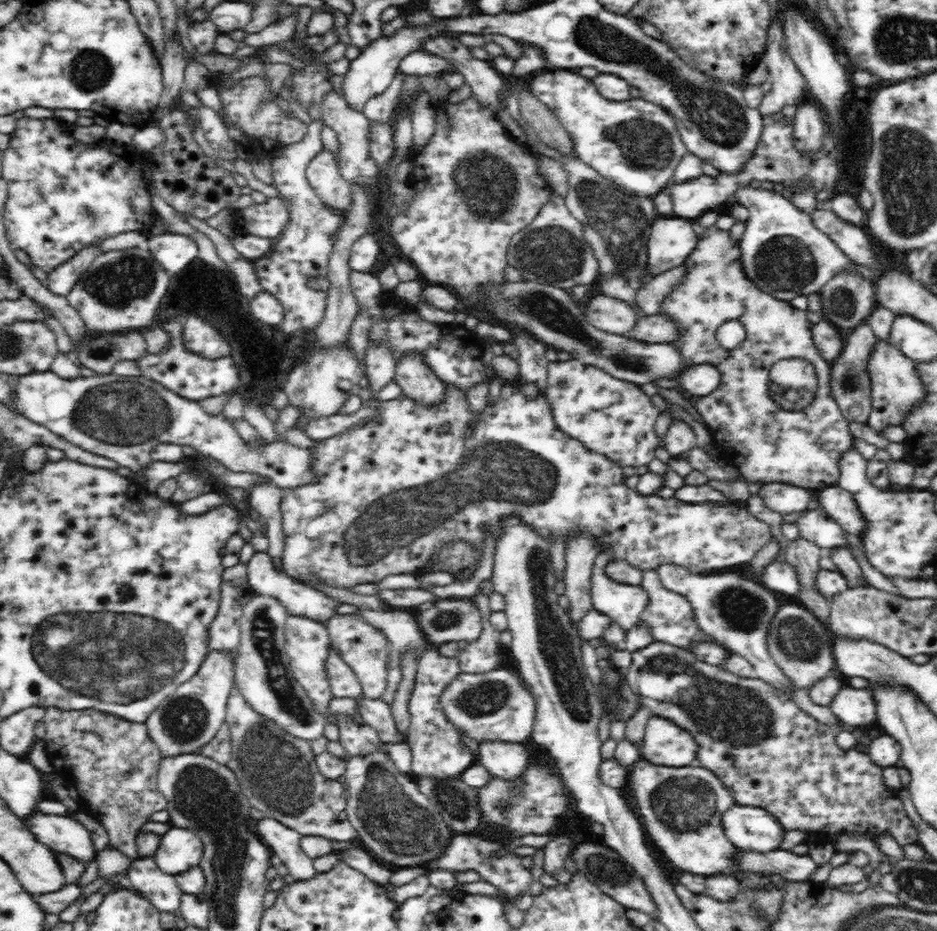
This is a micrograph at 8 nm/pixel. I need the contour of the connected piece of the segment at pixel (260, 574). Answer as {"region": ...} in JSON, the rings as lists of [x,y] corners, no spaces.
{"region":[[[256,551],[254,556],[250,558],[250,562],[245,566],[248,570],[248,585],[250,585],[250,589],[254,591],[255,595],[274,597],[278,603],[285,607],[288,614],[302,615],[303,618],[316,619],[316,622],[323,623],[327,623],[330,618],[334,618],[334,615],[337,614],[335,607],[340,603],[315,590],[310,585],[303,584],[303,582],[299,582],[283,571],[274,568],[267,551]]]}

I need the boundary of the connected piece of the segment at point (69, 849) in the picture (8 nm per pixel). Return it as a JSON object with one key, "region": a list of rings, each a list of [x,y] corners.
{"region":[[[39,808],[24,818],[23,822],[38,842],[46,844],[58,854],[67,854],[77,862],[87,865],[96,859],[97,851],[90,837],[90,832],[72,814],[46,814]]]}

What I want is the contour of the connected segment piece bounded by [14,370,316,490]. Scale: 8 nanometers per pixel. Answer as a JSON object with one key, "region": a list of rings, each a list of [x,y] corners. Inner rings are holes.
{"region":[[[48,370],[36,371],[20,376],[16,382],[14,403],[28,420],[40,423],[56,437],[91,452],[115,460],[118,466],[126,466],[135,474],[138,484],[144,482],[144,466],[152,462],[151,452],[159,444],[188,444],[200,454],[219,461],[228,470],[234,472],[254,472],[280,487],[282,490],[298,488],[316,481],[316,472],[312,469],[312,452],[310,448],[300,448],[285,441],[267,443],[265,439],[245,441],[222,414],[206,414],[206,410],[194,399],[186,400],[173,390],[166,388],[149,377],[132,375],[120,376],[114,373],[92,377],[78,377],[66,380]]]}

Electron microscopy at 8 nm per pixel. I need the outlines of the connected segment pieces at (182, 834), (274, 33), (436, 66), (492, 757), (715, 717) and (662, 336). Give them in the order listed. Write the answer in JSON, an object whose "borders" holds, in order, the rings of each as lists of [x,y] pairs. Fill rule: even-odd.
{"borders":[[[[172,826],[161,836],[153,857],[162,872],[180,874],[200,864],[203,843],[193,830]]],[[[292,13],[279,21],[265,26],[260,32],[249,33],[240,45],[253,46],[257,51],[266,45],[278,44],[289,40],[295,31],[297,13]]],[[[418,50],[408,53],[399,62],[404,76],[439,76],[450,68],[450,60],[430,52]]],[[[482,741],[478,745],[478,762],[488,769],[489,774],[498,775],[500,778],[515,779],[523,773],[527,765],[527,752],[520,743],[506,741]]],[[[652,642],[652,644],[648,644],[648,646],[645,646],[644,648],[635,650],[634,652],[631,652],[631,654],[632,664],[630,664],[628,672],[626,672],[625,679],[628,681],[631,693],[637,697],[641,705],[647,706],[648,708],[650,708],[650,698],[640,696],[638,686],[636,686],[636,678],[638,678],[638,674],[660,674],[660,672],[664,672],[664,670],[658,670],[658,664],[664,664],[664,660],[666,660],[666,668],[672,668],[676,662],[678,662],[678,672],[680,672],[680,666],[682,666],[682,668],[686,666],[686,668],[688,668],[688,674],[692,674],[692,682],[694,682],[694,690],[696,690],[696,692],[692,694],[692,698],[690,698],[690,700],[684,700],[684,698],[678,694],[678,698],[666,700],[666,702],[670,702],[670,704],[678,704],[678,706],[682,706],[682,708],[686,710],[688,718],[684,716],[682,720],[670,719],[670,721],[675,722],[676,725],[688,726],[688,730],[692,730],[692,734],[696,734],[696,742],[700,742],[700,750],[698,750],[697,758],[700,762],[706,762],[706,764],[699,765],[704,766],[706,769],[710,769],[720,779],[720,781],[724,783],[724,786],[731,791],[736,804],[749,807],[757,806],[766,809],[770,814],[776,815],[776,819],[778,819],[778,821],[780,821],[780,825],[784,827],[784,832],[798,829],[806,831],[809,835],[812,832],[828,835],[827,837],[825,836],[823,840],[822,838],[818,838],[818,836],[814,836],[814,840],[809,840],[810,845],[828,843],[831,839],[835,839],[839,835],[849,834],[852,832],[858,832],[859,835],[865,835],[868,839],[872,840],[876,840],[879,835],[882,835],[884,832],[888,832],[888,835],[894,837],[900,846],[906,846],[906,844],[920,845],[918,832],[914,828],[912,821],[908,818],[908,815],[905,813],[903,803],[897,802],[898,797],[896,791],[884,784],[882,774],[883,768],[878,766],[865,750],[860,750],[856,747],[849,750],[842,750],[842,748],[838,747],[836,739],[834,739],[836,736],[835,730],[826,723],[820,722],[812,715],[804,712],[804,710],[801,710],[786,693],[777,690],[776,687],[766,683],[766,681],[763,681],[762,679],[742,678],[741,676],[736,676],[736,674],[728,672],[722,666],[706,664],[705,662],[697,660],[697,658],[688,650],[667,644],[666,642]],[[650,662],[654,662],[656,666],[654,666],[654,670],[650,670],[650,672],[648,672],[648,664],[650,664]]],[[[666,314],[646,315],[638,318],[636,326],[626,337],[650,344],[670,343],[678,338],[678,325]]]]}

